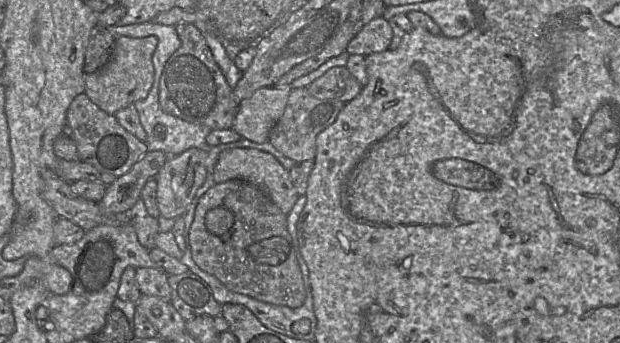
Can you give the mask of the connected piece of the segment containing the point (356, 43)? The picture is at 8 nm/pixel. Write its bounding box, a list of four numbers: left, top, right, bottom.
[346,16,393,56]

